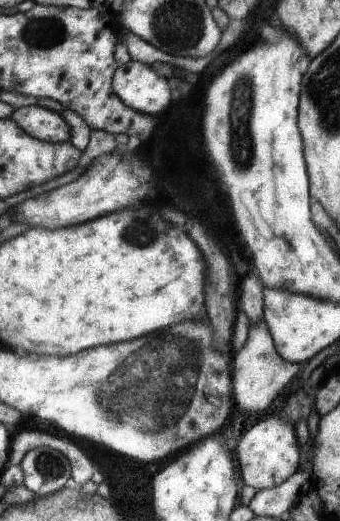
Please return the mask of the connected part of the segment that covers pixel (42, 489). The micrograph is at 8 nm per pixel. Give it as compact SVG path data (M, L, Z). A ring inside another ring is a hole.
M44 446L28 450L18 464L23 473L22 485L36 497L53 494L71 478L68 460Z

